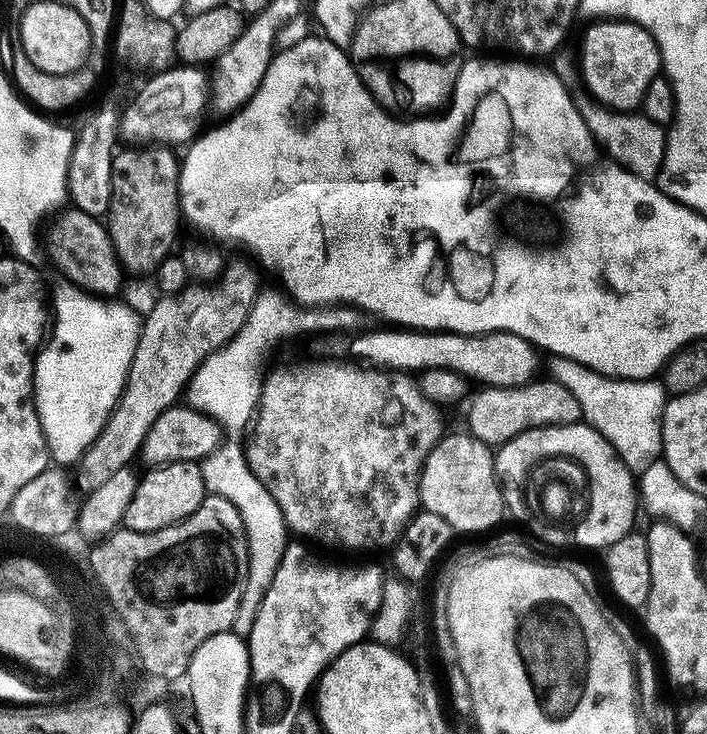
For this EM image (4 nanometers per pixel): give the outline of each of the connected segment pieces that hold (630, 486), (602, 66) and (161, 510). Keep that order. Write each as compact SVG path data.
M587 422L559 424L553 428L531 428L499 445L495 449L494 459L496 474L505 497L513 498L517 493L522 465L528 464L532 456L544 456L544 452L576 452L576 456L580 456L580 460L588 464L588 471L592 472L592 516L584 521L580 535L581 549L609 548L618 542L618 538L633 531L635 524L632 523L636 520L636 510L638 512L638 484L634 472L624 464L611 442Z
M609 19L607 22L592 22L584 32L584 49L580 52L580 68L584 71L584 84L591 95L608 108L615 108L617 112L630 112L641 107L646 86L650 86L652 79L661 71L660 47L654 38L638 24L627 20Z
M179 460L178 462L174 462L173 464L162 464L158 468L153 468L151 470L145 471L145 476L141 475L139 479L136 481L136 489L134 490L133 497L130 498L129 505L126 506L124 518L123 518L123 527L127 529L129 532L157 532L158 530L162 530L166 526L170 526L171 524L177 524L178 522L182 522L185 520L190 514L194 514L194 510L198 510L198 506L204 500L206 495L206 489L204 487L204 469L201 467L199 463L195 460Z

